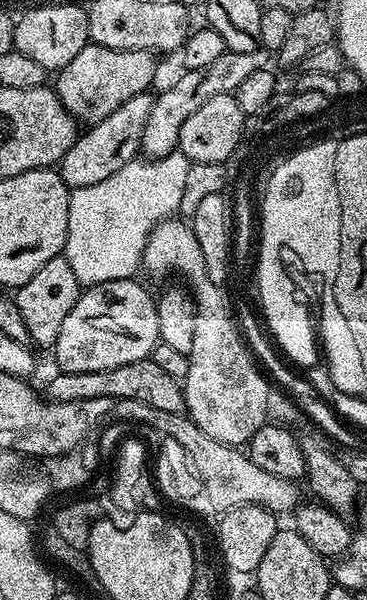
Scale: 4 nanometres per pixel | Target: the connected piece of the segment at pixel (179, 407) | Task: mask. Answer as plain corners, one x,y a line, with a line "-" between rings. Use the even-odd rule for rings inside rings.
151,359
127,363
107,371
58,372
56,376
49,381
47,397
50,401
86,401
108,397
114,402
137,400
151,407
159,407
159,411
186,412
182,382
171,379
171,375
166,375

